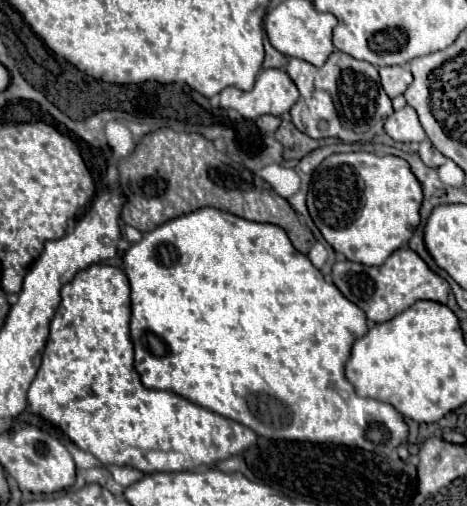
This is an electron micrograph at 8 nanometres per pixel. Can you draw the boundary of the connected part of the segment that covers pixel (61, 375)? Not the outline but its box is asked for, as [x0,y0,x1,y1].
[28,265,256,473]

